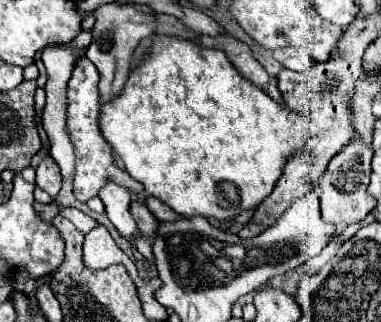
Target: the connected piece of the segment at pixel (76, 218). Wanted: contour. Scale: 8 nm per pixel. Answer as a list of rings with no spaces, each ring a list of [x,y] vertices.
[[[61,208],[61,214],[67,216],[67,218],[77,226],[77,230],[81,230],[81,232],[89,232],[89,230],[93,230],[93,228],[97,226],[97,220],[93,220],[91,216],[83,214],[81,210],[75,210],[75,208]]]

